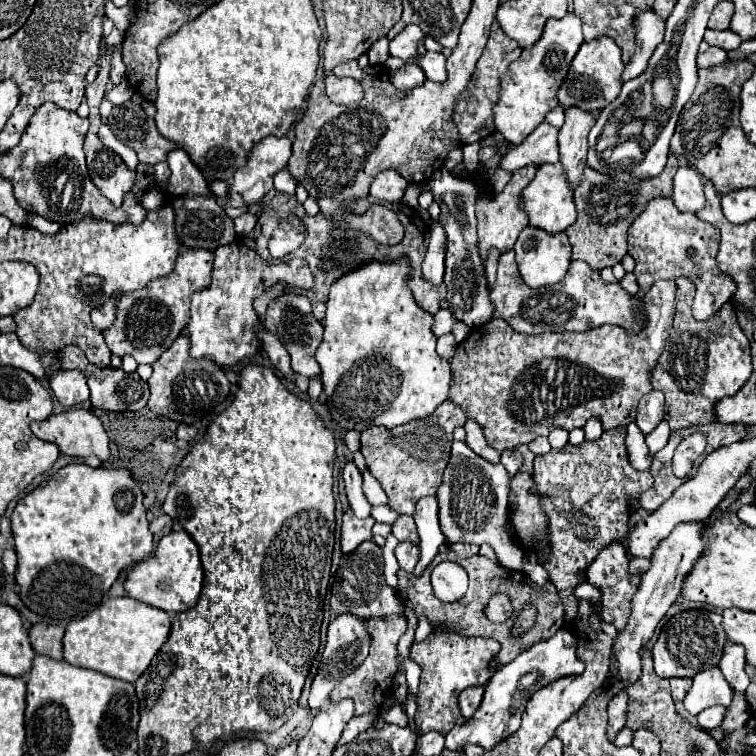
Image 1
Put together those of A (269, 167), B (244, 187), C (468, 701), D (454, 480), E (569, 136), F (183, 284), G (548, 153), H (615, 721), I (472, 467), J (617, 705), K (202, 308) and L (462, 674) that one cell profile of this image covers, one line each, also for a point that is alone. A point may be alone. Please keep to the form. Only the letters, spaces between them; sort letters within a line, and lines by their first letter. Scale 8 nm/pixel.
A B
C
D I
E
F
G
H J
K
L

